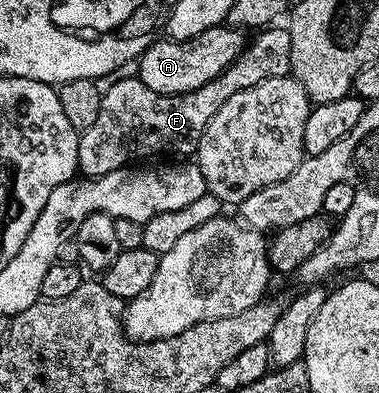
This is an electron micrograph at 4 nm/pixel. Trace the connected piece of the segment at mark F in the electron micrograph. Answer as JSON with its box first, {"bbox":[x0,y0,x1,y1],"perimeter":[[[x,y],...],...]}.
{"bbox":[78,25,292,177],"perimeter":[[[271,25],[259,30],[254,40],[247,42],[236,57],[236,61],[226,71],[221,71],[208,85],[195,91],[186,91],[183,95],[161,95],[148,85],[144,85],[137,77],[130,79],[115,78],[109,88],[102,93],[102,104],[96,121],[87,131],[81,132],[78,140],[78,171],[86,177],[97,177],[115,171],[121,167],[133,164],[135,161],[146,161],[149,155],[158,155],[161,151],[171,151],[174,157],[190,157],[197,152],[198,142],[212,117],[216,117],[216,109],[232,97],[232,93],[240,93],[240,89],[248,89],[265,79],[284,77],[291,74],[290,62],[292,61],[292,37],[289,30],[282,25]]]}

